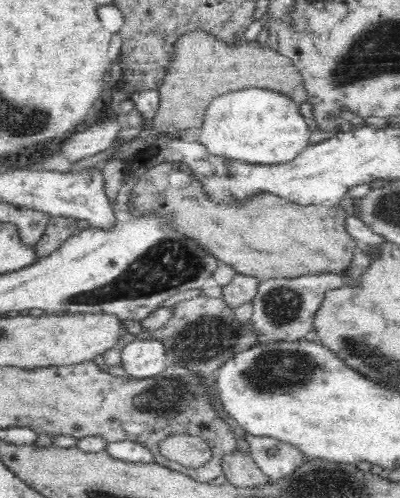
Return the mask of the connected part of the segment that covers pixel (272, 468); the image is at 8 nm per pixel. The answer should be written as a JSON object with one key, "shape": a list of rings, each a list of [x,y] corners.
{"shape":[[[247,432],[245,439],[250,444],[253,460],[271,482],[286,478],[307,460],[299,447],[289,442],[250,432]]]}

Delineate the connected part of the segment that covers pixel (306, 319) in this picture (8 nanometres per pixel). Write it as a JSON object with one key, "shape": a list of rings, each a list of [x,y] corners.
{"shape":[[[338,274],[263,280],[253,299],[254,311],[251,322],[254,329],[262,335],[261,339],[272,338],[275,341],[293,342],[306,338],[306,334],[314,330],[314,319],[324,302],[326,292],[345,286],[346,282],[350,282],[350,279]]]}

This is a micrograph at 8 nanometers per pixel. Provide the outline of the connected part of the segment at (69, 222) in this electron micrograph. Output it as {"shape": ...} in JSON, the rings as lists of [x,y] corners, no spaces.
{"shape":[[[51,217],[45,233],[42,238],[35,244],[37,256],[46,256],[58,250],[62,243],[66,242],[71,236],[80,232],[76,219],[72,217]]]}

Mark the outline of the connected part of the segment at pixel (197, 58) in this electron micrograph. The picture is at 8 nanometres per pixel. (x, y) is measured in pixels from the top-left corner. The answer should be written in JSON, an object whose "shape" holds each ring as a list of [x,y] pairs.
{"shape":[[[190,30],[175,44],[173,54],[168,56],[168,70],[159,91],[159,107],[153,126],[142,128],[141,133],[130,142],[115,147],[109,160],[132,159],[139,151],[147,149],[164,133],[201,128],[210,103],[222,94],[246,87],[262,87],[285,94],[299,105],[307,101],[303,78],[291,62],[291,58],[270,47],[260,47],[241,39],[236,43],[222,42],[204,30]]]}

